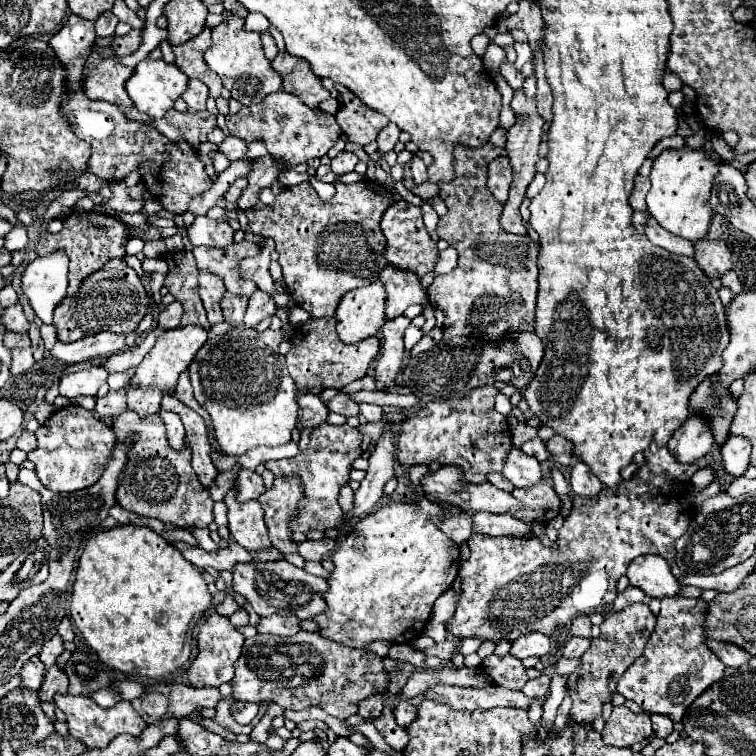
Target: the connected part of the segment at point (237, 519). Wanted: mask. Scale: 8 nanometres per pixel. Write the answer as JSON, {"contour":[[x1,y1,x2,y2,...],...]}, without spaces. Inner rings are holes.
{"contour":[[236,482,226,494,224,502,228,506,228,528,232,538,250,550,258,550,264,546,270,546,268,540,268,530,264,524,264,510,258,504,258,500,252,502,238,502,236,500]]}

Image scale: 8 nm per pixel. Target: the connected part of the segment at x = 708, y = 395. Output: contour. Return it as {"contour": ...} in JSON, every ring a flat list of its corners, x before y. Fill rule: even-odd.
{"contour":[[702,382,696,392,690,396,690,410,704,412,712,422,712,432,716,444,722,444,730,434,730,422,736,414,736,400,732,400,730,392,710,392,708,382]]}

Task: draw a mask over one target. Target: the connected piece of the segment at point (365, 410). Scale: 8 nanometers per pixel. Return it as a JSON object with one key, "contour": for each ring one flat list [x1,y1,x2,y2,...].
{"contour":[[360,404,360,414,366,418,366,422,380,422,384,410,376,404]]}

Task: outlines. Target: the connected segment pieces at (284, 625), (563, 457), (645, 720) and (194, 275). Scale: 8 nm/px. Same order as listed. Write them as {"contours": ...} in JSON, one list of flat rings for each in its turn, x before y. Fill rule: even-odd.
{"contours":[[[268,616,262,618,258,624,258,632,276,634,276,636,294,636,300,630,302,630,300,620,296,616]],[[558,434,546,442,546,448,552,454,552,458,554,458,556,464,568,466,572,462,572,458,574,458,574,454,572,454,574,446,572,446,572,442,566,440,566,438,562,438,562,436,558,436]],[[616,706,612,716,606,720,602,730,604,744,612,744,618,748,628,748,634,742,642,742,652,734,652,724,648,714,634,714,626,706]],[[190,246,178,252,168,252,164,258,170,266,164,286,170,290,170,294,176,300,184,304,182,326,194,324,210,332,210,322,206,318,202,300,198,296,198,268,196,268,196,260,192,256]]]}

